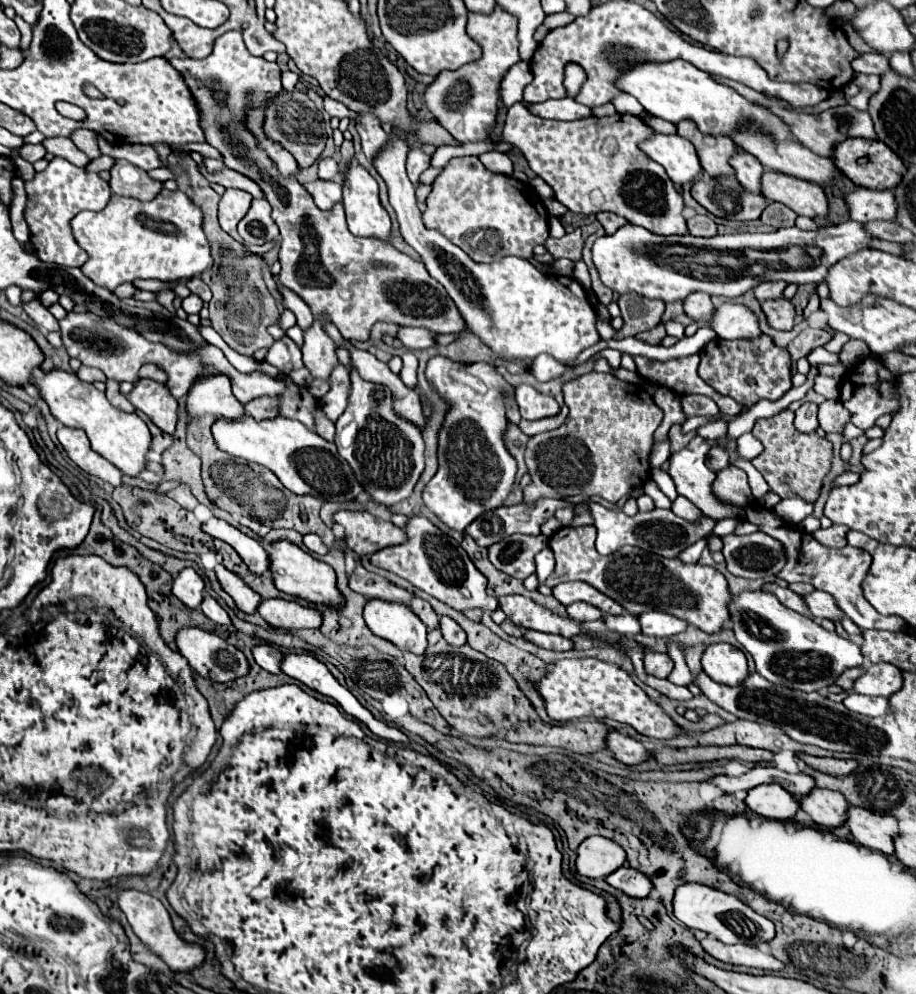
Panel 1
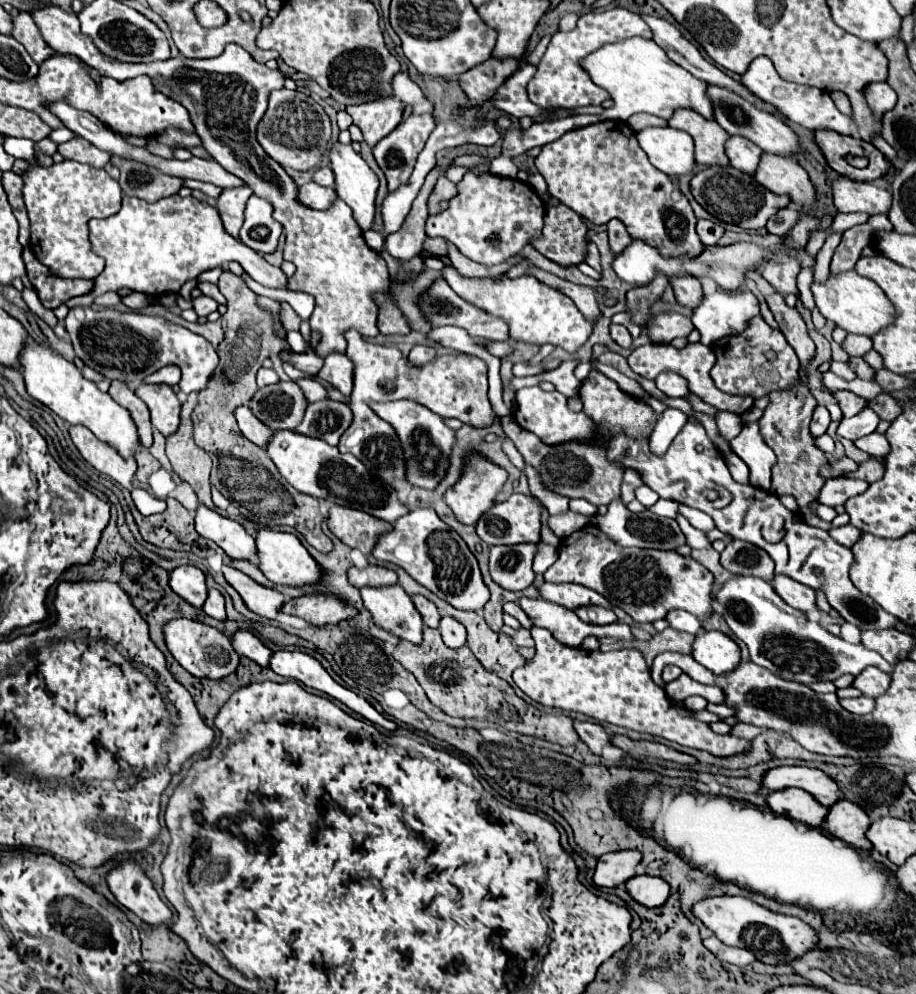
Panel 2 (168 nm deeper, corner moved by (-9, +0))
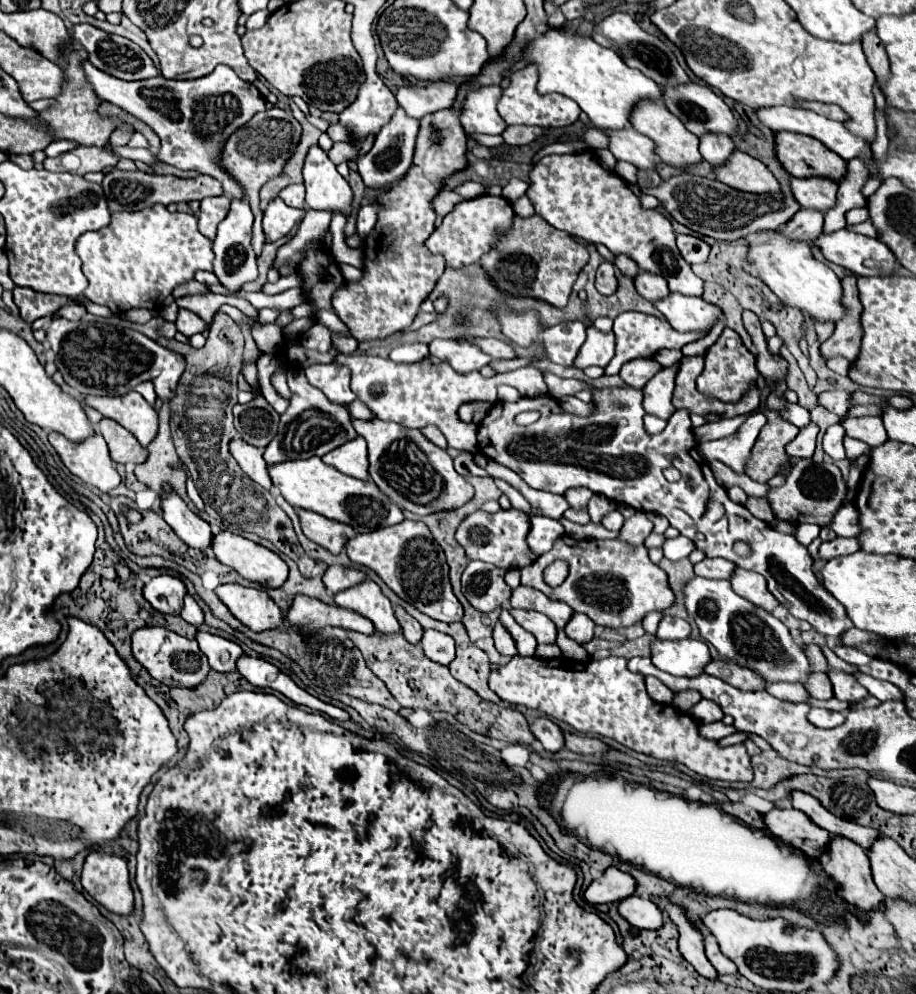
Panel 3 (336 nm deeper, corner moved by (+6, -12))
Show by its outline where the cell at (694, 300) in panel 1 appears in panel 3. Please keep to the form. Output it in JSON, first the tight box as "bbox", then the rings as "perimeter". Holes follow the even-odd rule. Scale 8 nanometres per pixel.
{"bbox":[633,271,669,301],"perimeter":[[[639,271],[635,277],[633,277],[633,283],[635,283],[635,289],[641,297],[645,297],[647,301],[657,301],[657,299],[663,299],[667,293],[669,293],[669,287],[665,283],[665,279],[661,275],[653,275],[653,273],[645,273],[645,271]]]}

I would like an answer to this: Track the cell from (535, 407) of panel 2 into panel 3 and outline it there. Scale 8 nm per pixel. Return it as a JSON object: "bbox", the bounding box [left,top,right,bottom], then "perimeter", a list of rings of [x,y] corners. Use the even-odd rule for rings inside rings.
{"bbox":[477,387,853,637],"perimeter":[[[609,387],[609,389],[595,389],[593,391],[593,405],[595,411],[587,417],[579,417],[579,415],[571,415],[567,411],[561,409],[559,401],[551,395],[539,395],[539,397],[521,397],[515,403],[505,403],[505,401],[497,401],[489,413],[485,415],[485,419],[479,423],[477,427],[477,447],[479,453],[485,455],[487,459],[515,471],[531,489],[541,489],[541,491],[549,491],[555,495],[563,495],[567,489],[571,487],[587,487],[597,495],[607,497],[613,503],[623,503],[629,505],[637,511],[651,511],[657,515],[667,517],[667,521],[685,537],[689,537],[707,557],[721,557],[727,559],[731,563],[735,563],[737,567],[743,569],[751,569],[761,573],[767,579],[767,589],[773,593],[773,597],[787,607],[787,611],[801,619],[811,623],[821,635],[825,637],[841,637],[847,629],[853,627],[853,623],[849,621],[845,609],[841,607],[841,603],[817,581],[815,573],[813,573],[813,559],[807,553],[807,547],[799,545],[795,541],[793,535],[785,535],[775,531],[773,527],[769,527],[767,523],[759,521],[757,517],[753,517],[743,505],[733,503],[725,489],[717,485],[717,481],[713,479],[713,475],[709,475],[709,469],[705,467],[705,471],[701,469],[703,463],[695,461],[691,457],[691,449],[695,449],[695,437],[693,437],[693,427],[691,427],[691,419],[689,419],[689,411],[679,409],[669,417],[669,423],[665,427],[665,431],[657,433],[657,435],[649,435],[643,429],[643,389],[633,389],[633,387]],[[521,411],[539,411],[541,417],[537,423],[529,425],[529,427],[521,427],[515,423],[515,417]],[[667,467],[675,467],[681,471],[681,479],[679,481],[667,481],[663,477],[663,471]],[[697,475],[697,491],[693,489],[693,485],[689,483],[689,479],[695,479]],[[707,493],[711,493],[711,499],[719,501],[725,507],[725,515],[719,521],[707,521],[703,519],[709,499]],[[737,541],[745,541],[751,549],[751,553],[747,557],[737,555],[733,551],[733,545]]]}

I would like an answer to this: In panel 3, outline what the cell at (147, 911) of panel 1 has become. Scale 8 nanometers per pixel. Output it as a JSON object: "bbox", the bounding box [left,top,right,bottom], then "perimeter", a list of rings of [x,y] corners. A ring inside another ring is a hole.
{"bbox":[81,851,133,915],"perimeter":[[[89,851],[81,873],[83,889],[105,909],[127,915],[133,911],[133,891],[127,863],[103,851]]]}

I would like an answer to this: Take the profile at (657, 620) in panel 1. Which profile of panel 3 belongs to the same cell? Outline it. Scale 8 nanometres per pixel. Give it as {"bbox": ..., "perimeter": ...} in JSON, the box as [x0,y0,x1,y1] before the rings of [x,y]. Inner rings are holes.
{"bbox":[657,615,691,639],"perimeter":[[[665,615],[663,621],[659,623],[657,637],[659,639],[685,639],[689,637],[689,633],[691,633],[691,625],[685,619]]]}

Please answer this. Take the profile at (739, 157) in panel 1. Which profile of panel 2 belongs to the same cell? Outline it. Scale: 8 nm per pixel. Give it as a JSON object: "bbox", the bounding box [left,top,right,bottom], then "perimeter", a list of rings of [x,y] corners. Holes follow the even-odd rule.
{"bbox":[726,137,762,175],"perimeter":[[[730,137],[726,143],[726,155],[728,155],[732,167],[744,171],[746,175],[754,175],[758,163],[760,163],[762,151],[754,143],[748,143],[748,139]]]}

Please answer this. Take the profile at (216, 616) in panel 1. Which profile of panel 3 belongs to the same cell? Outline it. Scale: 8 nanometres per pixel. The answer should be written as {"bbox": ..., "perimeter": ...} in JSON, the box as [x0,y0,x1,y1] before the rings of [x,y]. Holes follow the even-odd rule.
{"bbox":[181,595,203,625],"perimeter":[[[185,595],[185,603],[183,603],[183,609],[181,609],[181,617],[187,623],[191,623],[191,625],[201,625],[203,623],[203,611],[201,611],[201,607],[197,605],[197,601],[191,595]]]}

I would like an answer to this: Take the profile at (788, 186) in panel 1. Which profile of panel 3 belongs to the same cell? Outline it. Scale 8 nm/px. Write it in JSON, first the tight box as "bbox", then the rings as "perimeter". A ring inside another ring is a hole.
{"bbox":[713,149,779,193],"perimeter":[[[735,149],[733,157],[729,157],[729,163],[725,167],[713,167],[715,177],[733,187],[747,193],[779,193],[779,181],[773,177],[773,173],[755,157]]]}

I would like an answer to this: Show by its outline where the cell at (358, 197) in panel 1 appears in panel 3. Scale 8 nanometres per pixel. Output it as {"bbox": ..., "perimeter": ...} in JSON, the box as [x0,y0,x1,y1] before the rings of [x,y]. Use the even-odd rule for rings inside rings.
{"bbox":[303,145,353,213],"perimeter":[[[313,145],[305,157],[303,165],[303,183],[307,189],[307,207],[309,209],[329,209],[329,211],[341,211],[349,213],[349,205],[353,199],[349,183],[337,173],[333,161],[327,157],[327,153]]]}

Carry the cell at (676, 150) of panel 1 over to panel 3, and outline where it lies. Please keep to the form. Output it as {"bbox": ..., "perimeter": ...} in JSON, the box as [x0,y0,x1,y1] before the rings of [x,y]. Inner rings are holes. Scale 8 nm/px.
{"bbox":[605,129,657,169],"perimeter":[[[605,129],[605,135],[609,135],[609,151],[615,155],[615,159],[623,159],[633,163],[639,169],[649,169],[657,165],[655,157],[655,143],[641,135],[637,129]]]}

